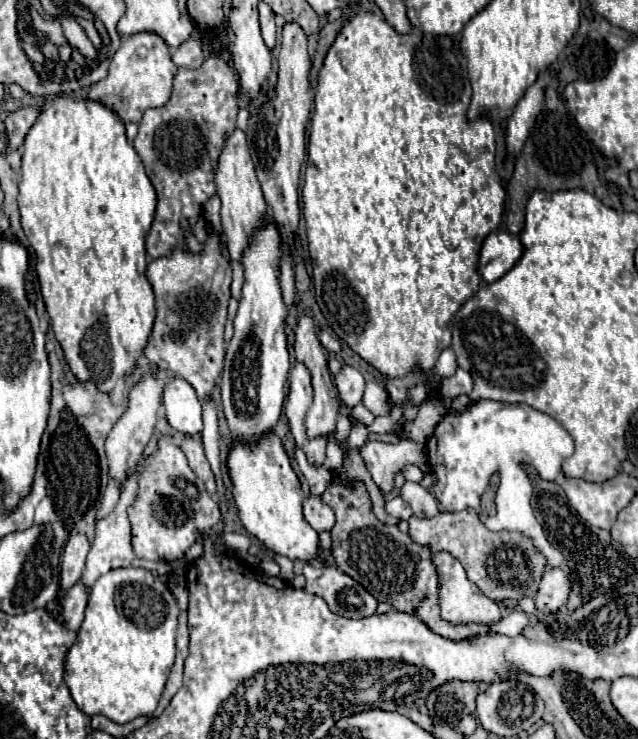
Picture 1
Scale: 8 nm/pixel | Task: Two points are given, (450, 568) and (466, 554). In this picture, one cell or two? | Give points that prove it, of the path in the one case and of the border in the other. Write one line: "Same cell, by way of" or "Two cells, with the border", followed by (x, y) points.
Two cells, with the border (434, 552), (449, 552), (451, 556), (454, 556), (461, 562), (467, 573), (467, 578), (474, 582), (487, 598), (502, 604)

